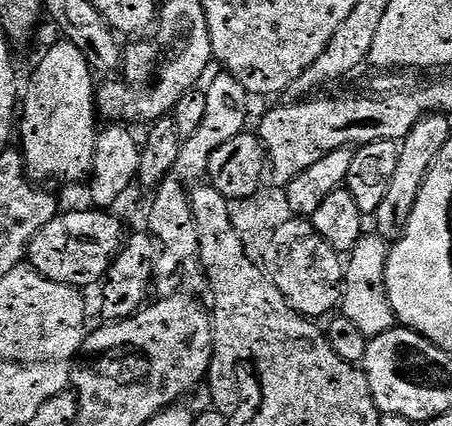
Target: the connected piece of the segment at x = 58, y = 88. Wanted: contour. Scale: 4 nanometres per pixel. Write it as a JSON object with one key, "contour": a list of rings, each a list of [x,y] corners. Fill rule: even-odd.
{"contour":[[[64,38],[58,39],[58,44],[53,44],[45,52],[45,57],[37,64],[37,69],[33,72],[33,77],[29,80],[29,89],[24,89],[23,99],[19,104],[19,136],[21,132],[21,145],[19,151],[25,158],[25,170],[29,174],[30,180],[34,182],[45,182],[41,180],[54,180],[57,184],[73,184],[76,180],[84,181],[90,175],[93,167],[93,155],[95,154],[95,146],[97,145],[97,134],[99,131],[99,123],[97,124],[97,114],[95,109],[95,87],[93,88],[93,79],[95,73],[89,67],[87,58],[83,54],[83,50],[79,50],[79,46],[75,46]]]}

